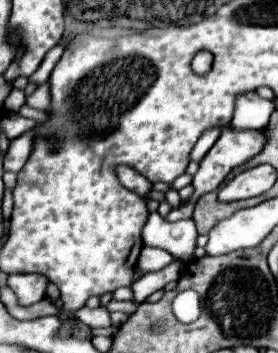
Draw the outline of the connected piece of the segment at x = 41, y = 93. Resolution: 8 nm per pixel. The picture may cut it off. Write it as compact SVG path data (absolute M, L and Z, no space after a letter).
M48 84L38 86L38 88L34 90L34 94L26 98L26 104L28 104L30 108L50 112L50 86L48 86Z

